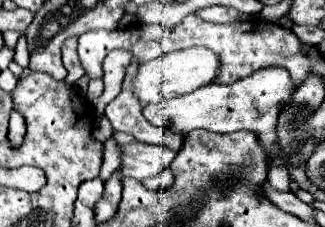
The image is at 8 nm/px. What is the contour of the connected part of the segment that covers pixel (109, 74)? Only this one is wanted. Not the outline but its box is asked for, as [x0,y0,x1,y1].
[92,49,130,115]

